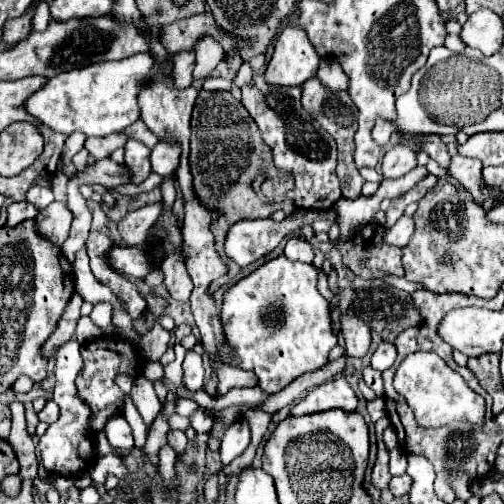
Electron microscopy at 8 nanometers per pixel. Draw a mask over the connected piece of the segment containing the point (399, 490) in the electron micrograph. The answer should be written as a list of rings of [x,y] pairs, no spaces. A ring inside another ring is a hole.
[[[406,474],[394,476],[394,478],[390,480],[390,492],[392,492],[394,496],[404,496],[404,494],[408,494],[408,492],[410,492],[410,480],[408,480],[408,476],[406,476]]]

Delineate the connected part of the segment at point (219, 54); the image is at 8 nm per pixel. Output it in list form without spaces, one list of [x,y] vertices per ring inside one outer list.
[[[200,36],[200,40],[194,46],[196,52],[196,66],[194,66],[194,80],[204,80],[210,76],[210,72],[218,66],[220,60],[224,60],[224,50],[220,48],[220,42],[212,36]]]

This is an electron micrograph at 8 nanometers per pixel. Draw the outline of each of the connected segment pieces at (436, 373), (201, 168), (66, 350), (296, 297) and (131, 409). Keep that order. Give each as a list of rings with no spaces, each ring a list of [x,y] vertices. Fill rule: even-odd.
[[[416,352],[406,356],[406,360],[402,360],[402,364],[396,370],[394,388],[406,398],[408,406],[416,416],[416,422],[424,428],[442,428],[458,420],[470,422],[476,428],[484,424],[484,398],[472,392],[468,384],[462,380],[462,376],[454,372],[450,366],[446,366],[446,362],[434,352]]]
[[[200,90],[198,100],[194,104],[194,112],[192,112],[192,138],[190,138],[190,168],[192,168],[192,176],[194,176],[194,190],[200,198],[204,198],[204,204],[212,210],[220,210],[224,216],[220,216],[214,224],[212,224],[212,234],[216,238],[218,244],[218,252],[222,252],[224,246],[224,236],[228,232],[228,228],[236,222],[236,220],[244,220],[244,218],[268,218],[274,208],[270,204],[264,204],[250,188],[250,182],[254,180],[258,168],[260,168],[260,156],[264,160],[264,166],[270,166],[272,160],[272,150],[264,144],[264,140],[260,138],[260,132],[254,124],[254,120],[248,116],[246,108],[236,100],[230,92],[206,92]]]
[[[72,338],[70,342],[66,342],[58,354],[56,354],[58,362],[56,362],[56,386],[54,386],[54,402],[60,406],[60,418],[58,422],[50,424],[50,428],[46,430],[46,434],[39,440],[40,458],[44,468],[48,472],[54,474],[62,474],[62,476],[74,476],[80,474],[82,470],[88,470],[94,460],[94,432],[88,428],[88,406],[84,402],[80,402],[80,398],[76,396],[76,386],[74,380],[82,368],[82,360],[80,360],[80,344]]]
[[[280,254],[264,262],[246,278],[238,280],[234,286],[228,286],[222,302],[222,322],[224,336],[232,346],[232,352],[224,352],[224,358],[230,360],[230,366],[238,366],[242,370],[252,370],[258,376],[258,386],[268,392],[280,392],[300,374],[322,368],[328,362],[328,352],[336,346],[336,336],[330,330],[328,318],[328,300],[316,288],[318,272],[312,264],[296,262]]]
[[[132,399],[130,401],[124,401],[124,404],[124,416],[132,429],[135,441],[134,445],[136,448],[143,450],[147,438],[147,428]]]

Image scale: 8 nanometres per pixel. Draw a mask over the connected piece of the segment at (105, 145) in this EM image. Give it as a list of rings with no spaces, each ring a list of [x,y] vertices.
[[[124,132],[116,134],[116,136],[108,136],[104,140],[100,138],[86,138],[86,150],[92,154],[94,160],[100,160],[100,158],[106,158],[110,156],[116,148],[122,148],[126,144],[128,136]]]

